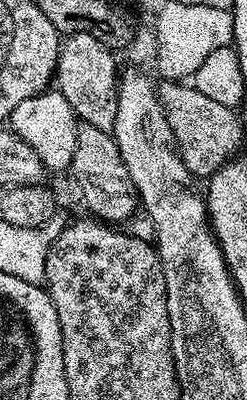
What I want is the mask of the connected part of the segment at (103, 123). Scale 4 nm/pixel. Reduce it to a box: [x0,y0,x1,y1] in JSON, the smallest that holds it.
[56,33,120,132]

